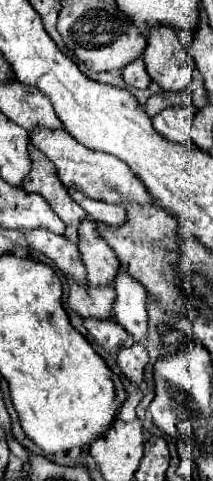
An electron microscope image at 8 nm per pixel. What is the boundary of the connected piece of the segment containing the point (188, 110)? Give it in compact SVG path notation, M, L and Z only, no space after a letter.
M188 104L188 106L168 106L166 110L162 110L160 114L156 114L152 118L154 130L158 130L164 138L186 144L192 142L190 138L192 120L196 116L196 106Z

